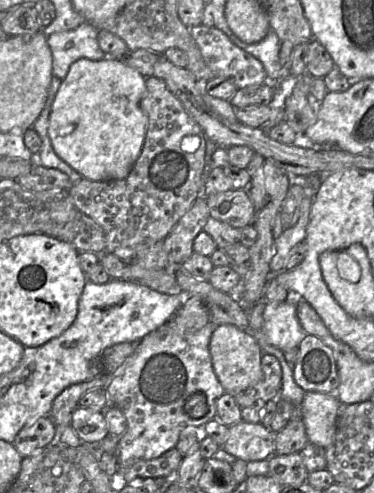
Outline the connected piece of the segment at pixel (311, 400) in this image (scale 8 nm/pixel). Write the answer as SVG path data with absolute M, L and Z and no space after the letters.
M306 392L300 408L300 417L310 443L325 449L332 444L340 405L335 395Z

